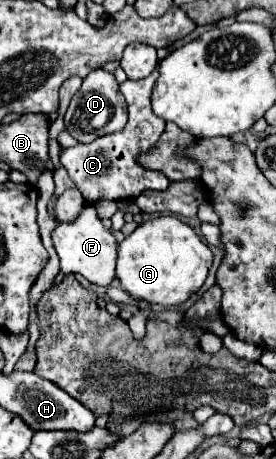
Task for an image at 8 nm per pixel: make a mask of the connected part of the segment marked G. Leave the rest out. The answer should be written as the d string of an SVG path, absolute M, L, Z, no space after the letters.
M160 216L142 222L130 236L118 244L116 278L122 290L138 300L160 306L176 306L186 302L200 290L212 264L210 248L198 234L176 216Z

